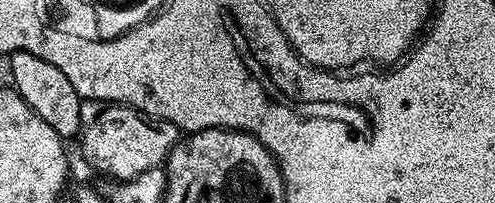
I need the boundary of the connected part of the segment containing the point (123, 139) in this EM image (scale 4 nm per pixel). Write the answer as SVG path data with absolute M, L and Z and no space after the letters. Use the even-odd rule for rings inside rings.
M83 99L80 118L80 141L87 158L115 181L131 180L159 167L180 139L180 130L175 124L151 118L129 104Z

